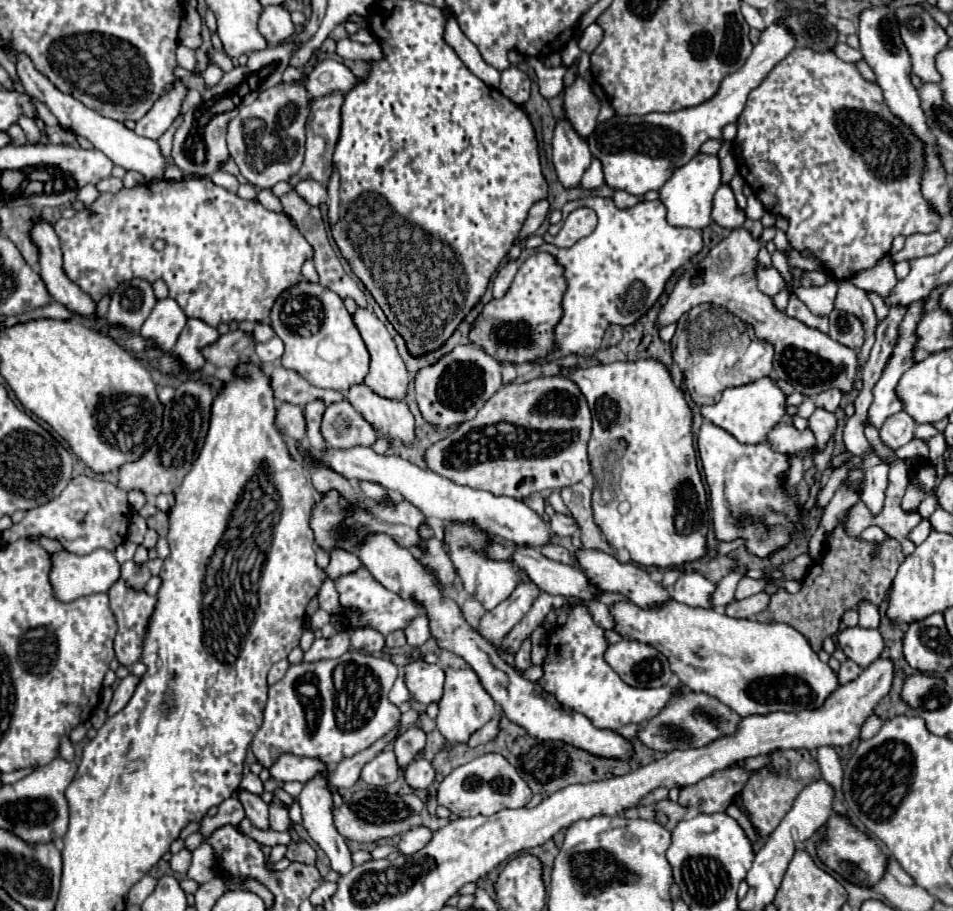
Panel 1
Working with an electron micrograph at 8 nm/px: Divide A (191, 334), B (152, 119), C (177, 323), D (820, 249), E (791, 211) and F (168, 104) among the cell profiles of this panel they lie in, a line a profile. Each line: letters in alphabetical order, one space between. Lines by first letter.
A
B F
C
D E

